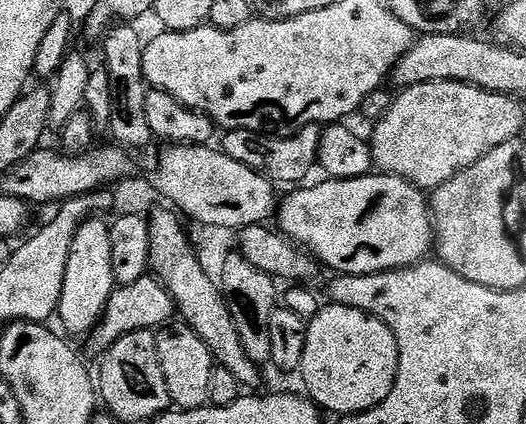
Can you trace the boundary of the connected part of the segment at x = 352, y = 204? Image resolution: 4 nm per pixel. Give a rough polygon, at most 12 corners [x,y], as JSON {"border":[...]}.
{"border":[[387,175],[324,179],[278,229],[336,275],[421,264],[430,201]]}

